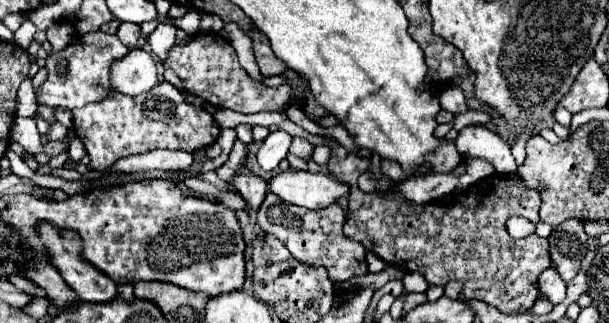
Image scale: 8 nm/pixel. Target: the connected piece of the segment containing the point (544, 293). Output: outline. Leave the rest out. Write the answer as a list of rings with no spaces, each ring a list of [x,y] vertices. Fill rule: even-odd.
[[[548,267],[544,273],[540,273],[538,289],[540,289],[540,297],[548,299],[552,305],[558,305],[566,297],[566,283],[560,279],[554,267]]]

